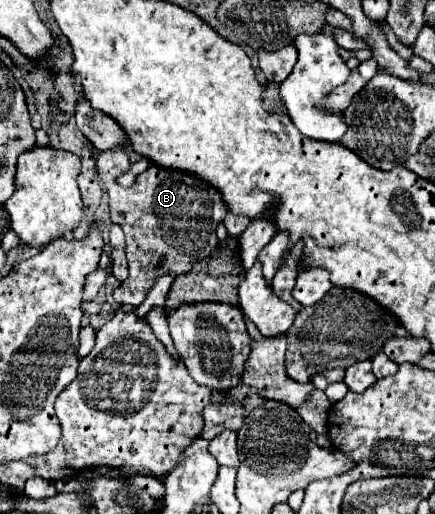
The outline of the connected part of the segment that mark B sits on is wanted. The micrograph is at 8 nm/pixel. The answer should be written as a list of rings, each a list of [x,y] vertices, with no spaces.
[[[124,146],[100,152],[98,174],[110,196],[110,218],[124,228],[126,256],[128,260],[146,260],[146,270],[130,270],[128,280],[112,292],[112,298],[120,306],[138,308],[158,276],[164,272],[184,274],[194,262],[212,254],[218,244],[216,224],[224,220],[228,210],[222,194],[194,174],[152,164],[146,170],[146,182],[134,182],[130,188],[124,188],[116,180],[128,170],[130,160]]]

